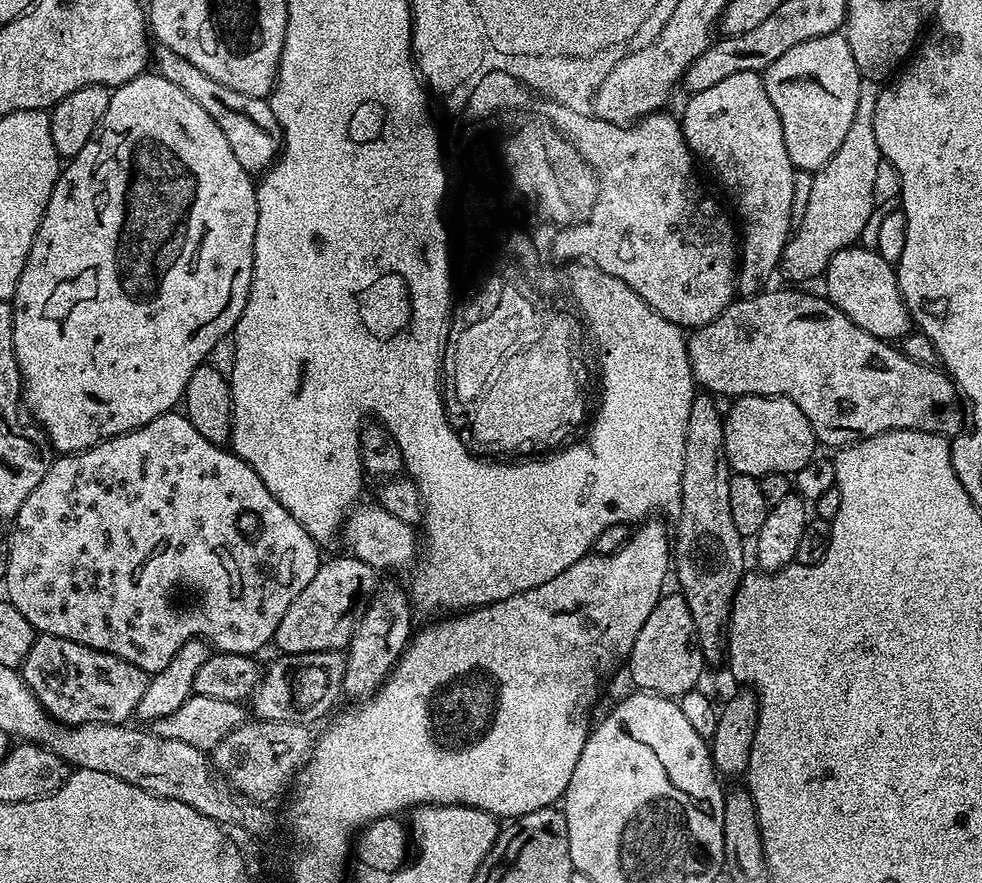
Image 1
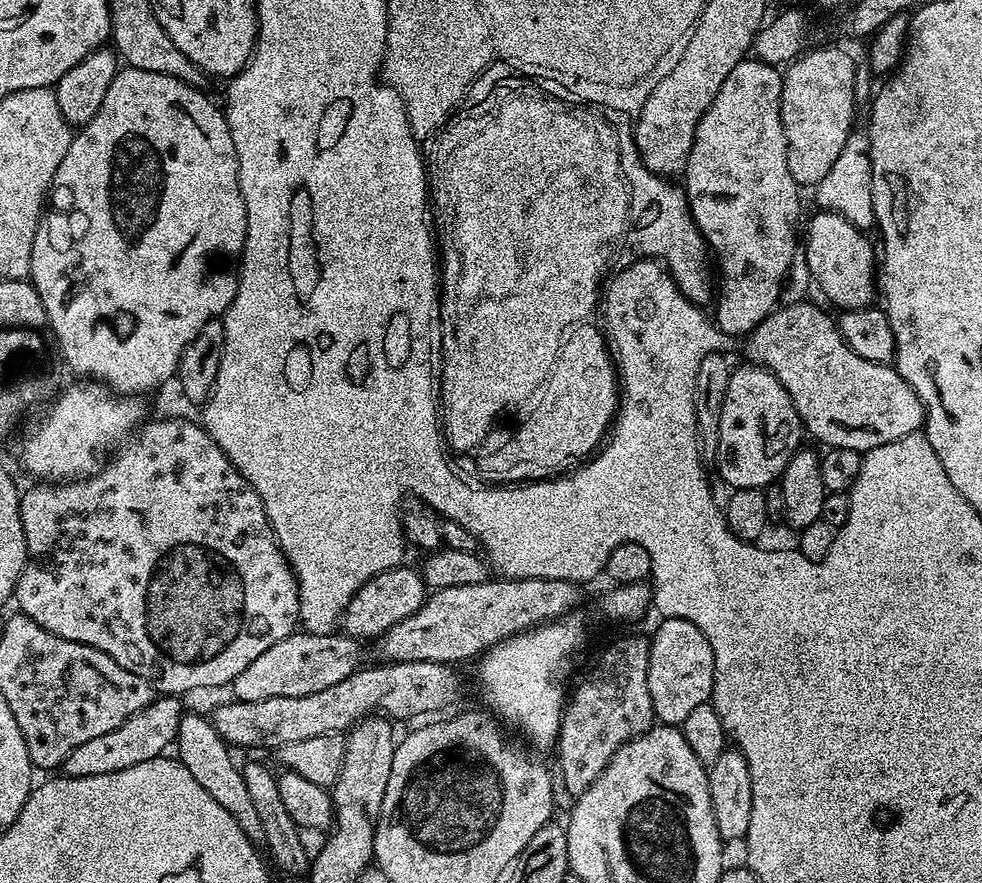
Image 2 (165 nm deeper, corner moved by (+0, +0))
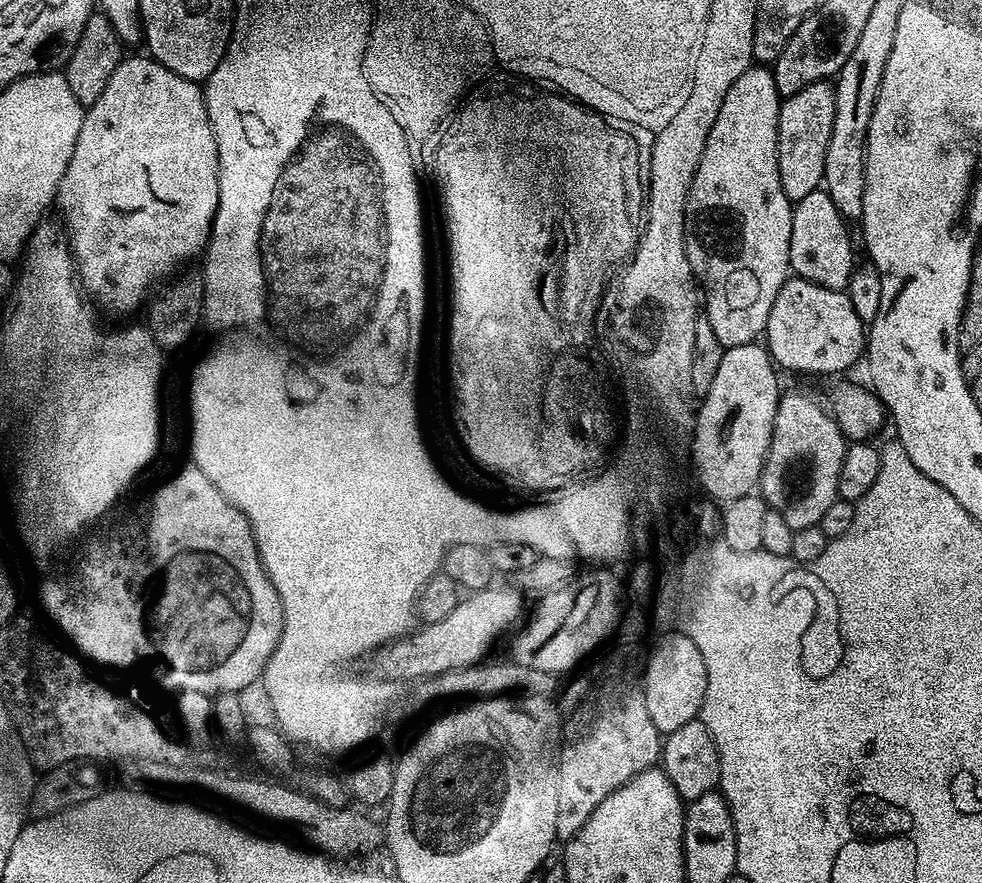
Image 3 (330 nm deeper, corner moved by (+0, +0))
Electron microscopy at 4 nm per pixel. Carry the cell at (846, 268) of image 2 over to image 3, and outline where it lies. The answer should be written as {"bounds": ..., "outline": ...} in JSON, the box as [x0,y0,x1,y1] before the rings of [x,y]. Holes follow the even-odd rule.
{"bounds":[790,190,854,290],"outline":[[[817,190],[795,201],[790,230],[791,271],[801,280],[809,280],[830,290],[847,289],[854,269],[852,240],[848,237],[847,227],[844,215],[838,206],[834,206],[827,191]]]}

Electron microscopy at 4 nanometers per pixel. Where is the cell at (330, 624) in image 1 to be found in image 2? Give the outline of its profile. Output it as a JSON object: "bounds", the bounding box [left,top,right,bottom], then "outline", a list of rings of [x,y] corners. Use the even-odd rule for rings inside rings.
{"bounds":[342,566,428,640],"outline":[[[401,566],[383,571],[382,574],[367,580],[362,587],[352,596],[347,610],[342,617],[342,628],[345,635],[353,639],[375,640],[390,626],[397,625],[415,610],[421,608],[428,597],[428,588],[421,573]]]}

